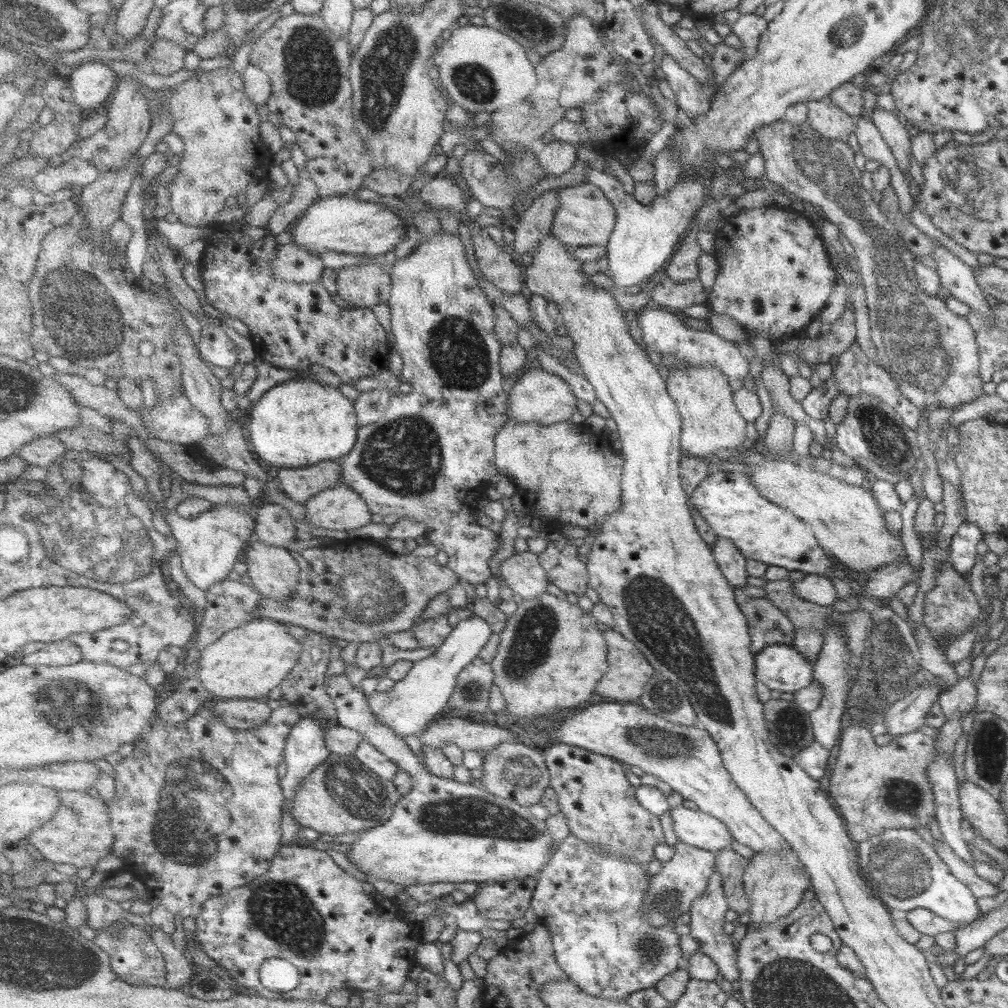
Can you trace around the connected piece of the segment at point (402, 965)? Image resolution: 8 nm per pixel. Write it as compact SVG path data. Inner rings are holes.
M300 843L294 845L284 845L278 851L273 867L262 876L259 876L252 883L243 887L235 888L234 890L222 893L221 895L213 896L208 903L204 905L204 910L198 916L196 941L213 959L216 959L222 969L227 969L231 977L240 985L248 988L254 988L260 995L266 998L281 1000L297 999L304 1001L314 1001L314 1003L324 1003L328 994L332 990L342 990L346 988L350 991L372 990L379 995L389 992L400 993L402 988L406 986L406 982L410 980L410 972L412 967L420 964L417 960L417 950L420 944L426 942L423 938L422 924L412 923L408 921L408 911L404 911L400 904L394 899L389 899L382 896L379 892L373 891L372 887L366 882L358 880L348 874L340 864L336 864L336 860L330 856L330 852L319 850L309 846L308 843ZM271 958L285 958L293 962L301 972L301 985L294 991L289 993L276 992L270 990L261 980L262 965Z

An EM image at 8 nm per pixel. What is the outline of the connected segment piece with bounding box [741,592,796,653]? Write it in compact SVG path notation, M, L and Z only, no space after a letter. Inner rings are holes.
M752 592L749 597L743 596L743 600L741 609L744 611L746 620L749 620L749 632L753 637L753 651L755 653L773 644L791 644L796 628L788 616L773 606L766 597L756 598Z

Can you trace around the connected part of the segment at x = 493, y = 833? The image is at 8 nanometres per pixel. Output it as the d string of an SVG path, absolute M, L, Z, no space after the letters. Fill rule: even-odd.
M345 674L334 676L329 680L328 692L338 707L338 724L360 731L366 741L374 744L378 750L386 753L396 764L399 764L401 770L409 772L414 777L414 788L408 794L402 796L397 802L392 818L386 824L383 824L382 827L378 826L370 830L361 831L358 842L351 844L351 851L347 856L354 864L357 865L359 870L366 874L366 878L368 876L368 878L387 880L388 882L402 884L406 887L417 884L434 884L437 882L477 882L480 885L495 883L500 886L500 882L508 882L509 880L518 880L519 878L524 879L530 878L531 876L536 876L539 872L541 873L547 866L549 866L551 860L553 859L553 853L555 850L553 849L554 837L547 820L539 820L538 816L532 814L533 809L519 804L517 800L510 800L506 797L495 795L486 788L479 787L471 782L458 782L454 779L447 779L446 777L435 775L428 766L424 766L424 764L422 764L422 760L414 754L414 750L408 746L406 739L398 736L394 729L391 729L387 724L384 724L376 716L376 713L370 706L369 696L366 696L362 689L356 688L354 683L350 681L350 678Z

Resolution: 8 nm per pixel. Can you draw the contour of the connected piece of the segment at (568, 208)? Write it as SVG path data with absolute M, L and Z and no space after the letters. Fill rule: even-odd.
M588 182L558 190L558 192L560 192L560 208L557 210L552 235L556 235L569 247L594 245L608 247L619 217L609 197L597 185Z

